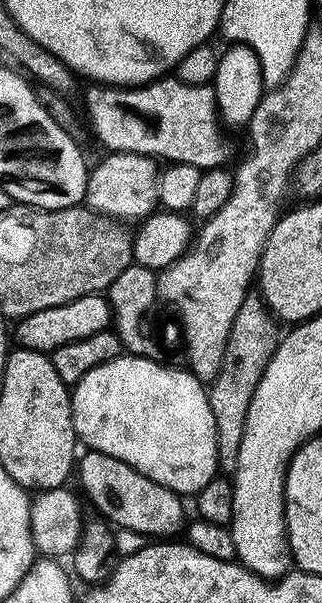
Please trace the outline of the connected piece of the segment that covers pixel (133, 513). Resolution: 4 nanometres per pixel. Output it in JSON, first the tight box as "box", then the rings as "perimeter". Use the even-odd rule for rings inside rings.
{"box":[79,450,187,538],"perimeter":[[[92,450],[86,453],[79,460],[81,488],[110,525],[118,529],[126,528],[129,532],[138,532],[141,536],[149,536],[145,538],[169,538],[172,537],[169,536],[172,532],[182,531],[187,515],[185,516],[185,508],[181,505],[182,497],[178,493],[155,483],[130,464],[116,460],[114,456]]]}

